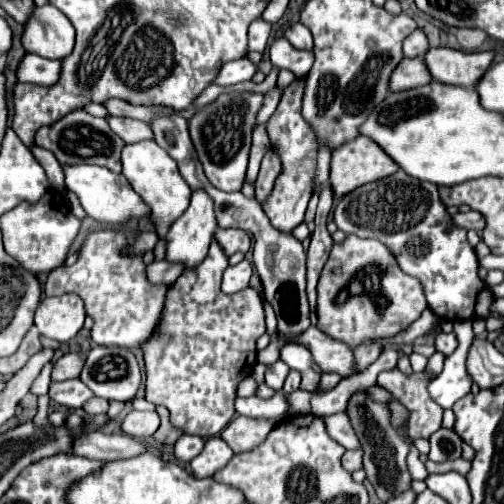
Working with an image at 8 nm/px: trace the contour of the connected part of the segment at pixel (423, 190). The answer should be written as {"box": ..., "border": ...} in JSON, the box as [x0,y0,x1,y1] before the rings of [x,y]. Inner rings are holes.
{"box":[334,169,494,321],"border":[[[398,169],[390,177],[384,177],[374,183],[366,183],[356,191],[344,195],[338,201],[338,207],[334,211],[334,223],[346,235],[354,233],[358,237],[372,237],[384,243],[394,253],[400,269],[420,279],[420,283],[424,285],[428,305],[440,319],[458,321],[458,319],[474,319],[474,317],[490,315],[490,303],[494,301],[494,297],[490,289],[484,285],[484,281],[478,277],[478,257],[474,253],[474,247],[468,243],[466,231],[450,223],[450,215],[446,213],[446,207],[438,199],[438,189],[434,183],[418,181],[414,177],[408,177],[402,169]],[[420,209],[426,209],[426,211],[416,223],[416,211]]]}

